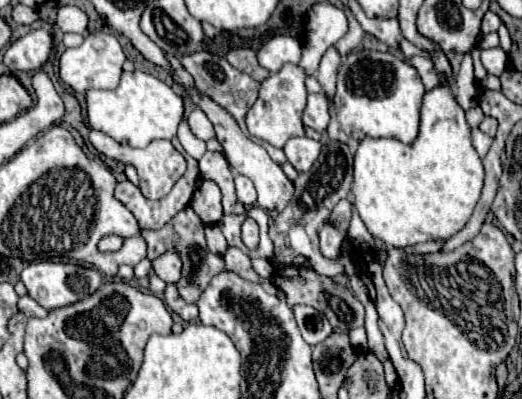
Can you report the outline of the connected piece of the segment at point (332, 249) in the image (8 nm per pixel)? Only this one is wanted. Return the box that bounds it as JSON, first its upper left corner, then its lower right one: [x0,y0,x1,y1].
[319,223,345,259]

